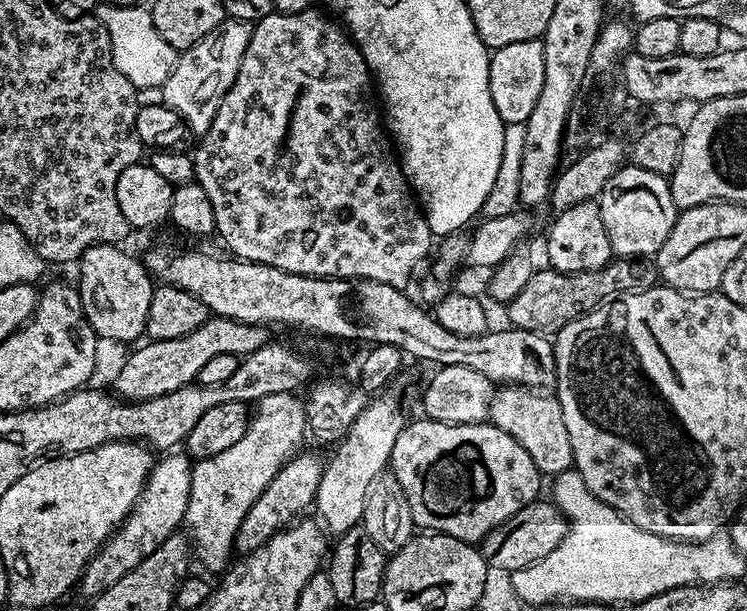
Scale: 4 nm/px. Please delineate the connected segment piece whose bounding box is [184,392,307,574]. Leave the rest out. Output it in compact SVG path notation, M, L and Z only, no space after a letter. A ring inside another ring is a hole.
M291 392L270 394L255 405L255 415L251 417L246 434L242 434L234 446L222 450L222 454L193 463L190 502L186 506L184 524L191 551L195 559L196 556L200 559L202 567L217 574L229 567L242 518L246 518L250 506L258 502L280 468L301 447L299 444L304 436L306 438L307 416L304 408L305 401L299 395Z

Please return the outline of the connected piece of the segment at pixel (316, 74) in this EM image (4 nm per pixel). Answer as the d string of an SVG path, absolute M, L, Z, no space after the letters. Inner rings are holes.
M273 10L266 18L255 21L252 37L242 58L242 66L238 66L238 74L234 78L234 86L230 86L230 90L222 98L214 114L214 122L210 122L210 130L199 137L197 144L200 145L192 156L194 180L202 186L202 190L206 190L206 198L210 198L210 206L214 206L215 235L224 239L225 246L232 251L229 253L235 259L274 266L290 274L339 280L373 280L403 289L404 283L411 278L412 271L424 259L429 259L428 251L431 248L433 251L434 237L428 219L424 217L415 195L409 189L408 179L404 177L404 169L394 151L393 141L382 123L382 116L374 99L374 81L368 71L368 63L364 61L364 56L351 35L335 19L327 20L322 13L316 11Z

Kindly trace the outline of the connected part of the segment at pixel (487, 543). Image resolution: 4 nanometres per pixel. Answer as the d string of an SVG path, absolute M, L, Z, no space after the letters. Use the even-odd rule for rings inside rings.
M537 498L522 506L518 514L506 518L502 526L490 530L490 534L484 537L479 549L484 559L488 561L489 569L496 571L497 568L500 572L511 574L546 558L546 554L550 554L550 550L554 550L558 542L566 538L567 533L568 520L559 508L551 499Z

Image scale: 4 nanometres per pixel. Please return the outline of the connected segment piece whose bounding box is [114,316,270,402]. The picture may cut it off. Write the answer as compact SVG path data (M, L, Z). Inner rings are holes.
M212 316L205 324L198 326L194 334L186 334L186 338L148 340L139 345L141 348L137 352L130 353L124 365L117 370L115 395L121 400L139 402L170 394L193 383L198 370L202 370L202 365L214 358L214 354L234 354L241 358L249 356L254 350L269 343L268 332L267 327L258 324L243 324L225 316Z

